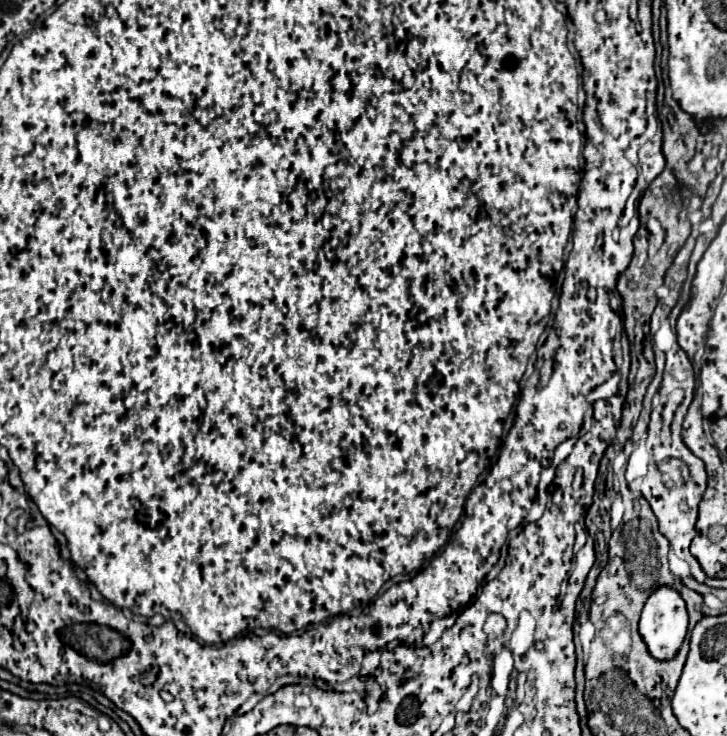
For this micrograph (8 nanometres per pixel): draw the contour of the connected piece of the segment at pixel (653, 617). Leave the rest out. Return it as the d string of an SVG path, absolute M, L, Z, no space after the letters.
M661 586L657 588L645 608L643 608L643 614L641 614L641 620L639 620L639 632L649 648L649 654L655 658L655 660L671 660L675 658L675 654L679 652L683 640L685 640L685 634L687 634L687 626L689 626L689 618L687 618L687 608L685 608L685 602L681 598L681 594L675 590L675 588L669 588L669 586Z

